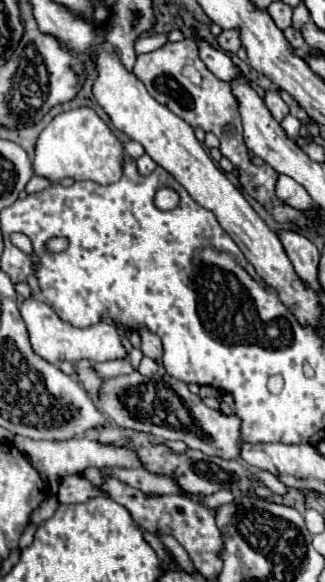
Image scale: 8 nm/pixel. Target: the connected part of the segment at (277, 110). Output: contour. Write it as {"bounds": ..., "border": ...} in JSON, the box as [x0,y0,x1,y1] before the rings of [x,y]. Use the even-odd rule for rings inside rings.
{"bounds":[265,91,289,121],"border":[[[267,91],[267,95],[265,95],[265,105],[267,105],[267,109],[271,111],[271,115],[273,115],[277,121],[283,121],[283,117],[289,115],[289,105],[279,97],[277,91]]]}

